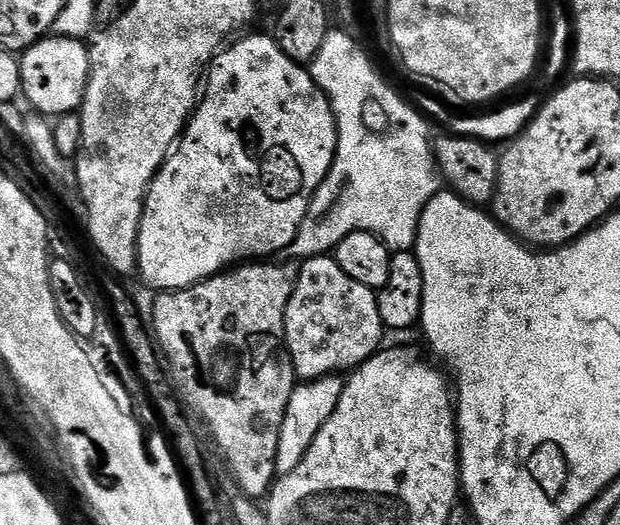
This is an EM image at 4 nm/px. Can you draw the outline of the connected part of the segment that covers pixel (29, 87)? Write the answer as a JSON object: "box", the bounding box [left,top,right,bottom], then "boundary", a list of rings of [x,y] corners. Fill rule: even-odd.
{"box":[20,33,90,117],"boundary":[[[54,33],[38,40],[20,55],[22,95],[42,117],[75,114],[84,101],[84,93],[90,76],[89,46],[81,38],[71,37],[69,34],[67,36],[58,34]]]}

